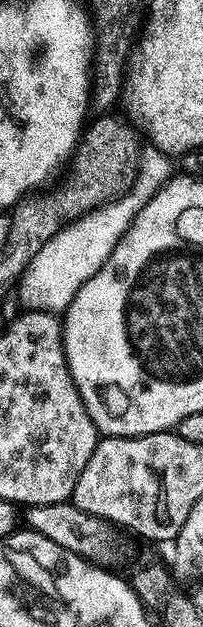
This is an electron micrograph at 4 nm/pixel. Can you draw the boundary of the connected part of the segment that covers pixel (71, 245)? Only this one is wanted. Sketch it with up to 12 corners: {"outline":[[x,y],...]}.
{"outline":[[153,146],[127,192],[61,228],[22,273],[22,308],[65,313],[172,179]]}

